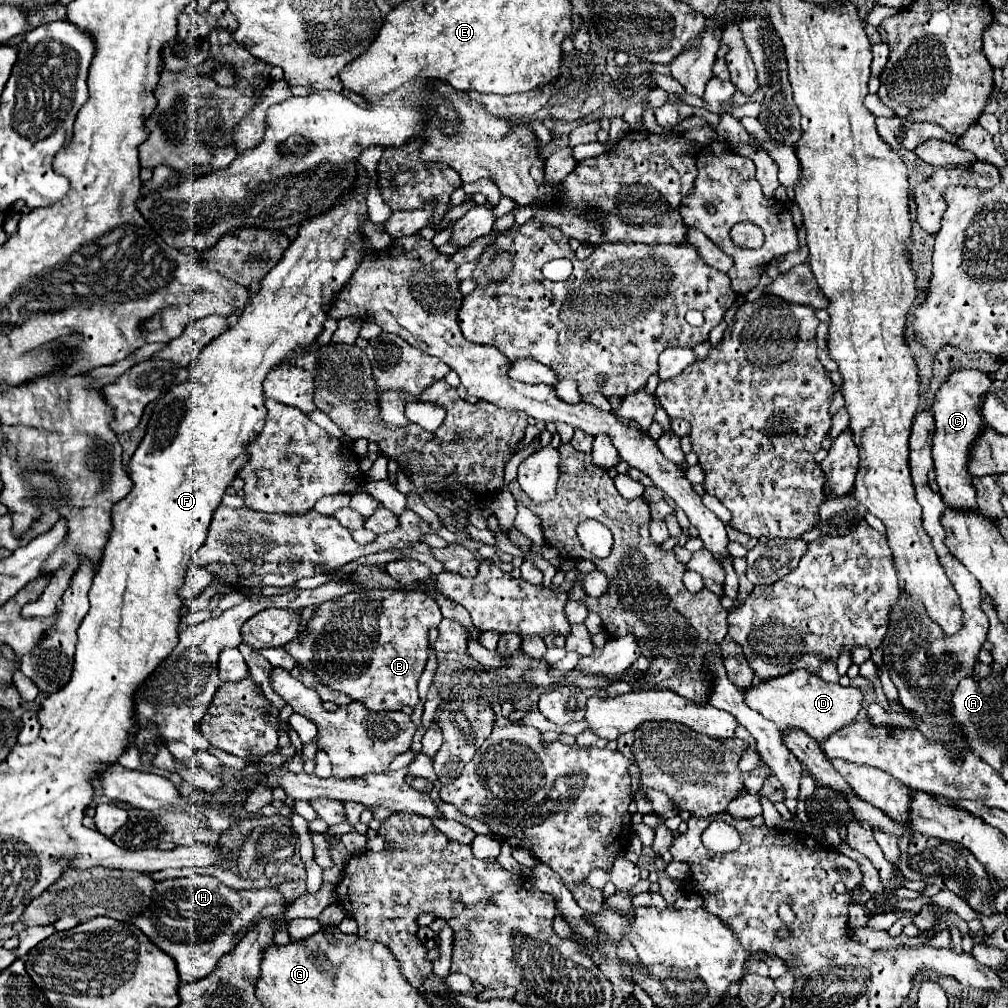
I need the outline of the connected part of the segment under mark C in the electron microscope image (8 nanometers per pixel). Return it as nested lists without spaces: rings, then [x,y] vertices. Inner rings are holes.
[[[958,369],[948,375],[948,379],[936,391],[936,403],[932,407],[936,419],[936,431],[932,437],[932,459],[936,471],[936,483],[946,505],[956,509],[978,509],[974,501],[972,475],[968,473],[968,449],[976,435],[984,429],[982,417],[978,417],[978,401],[982,393],[990,387],[988,373],[980,369]]]

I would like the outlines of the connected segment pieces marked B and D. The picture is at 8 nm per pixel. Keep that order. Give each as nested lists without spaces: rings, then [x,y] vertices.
[[[366,589],[366,591],[352,591],[340,599],[334,599],[334,601],[326,601],[324,605],[320,605],[316,609],[316,615],[308,621],[306,629],[294,639],[290,641],[290,645],[284,645],[284,649],[298,661],[298,665],[310,669],[324,685],[330,685],[332,689],[340,691],[340,693],[346,693],[350,695],[354,701],[360,701],[362,705],[366,705],[368,709],[374,709],[374,711],[400,711],[404,705],[410,705],[414,707],[418,703],[418,679],[426,667],[426,661],[428,661],[428,631],[432,627],[438,627],[438,623],[442,621],[442,613],[438,609],[438,605],[432,601],[432,597],[428,597],[426,593],[422,591],[402,591],[402,589]]]
[[[796,669],[780,677],[772,677],[742,689],[746,705],[778,727],[800,727],[816,741],[828,739],[840,727],[852,723],[862,707],[862,693],[856,687],[842,687],[840,683],[828,683],[816,673]]]

